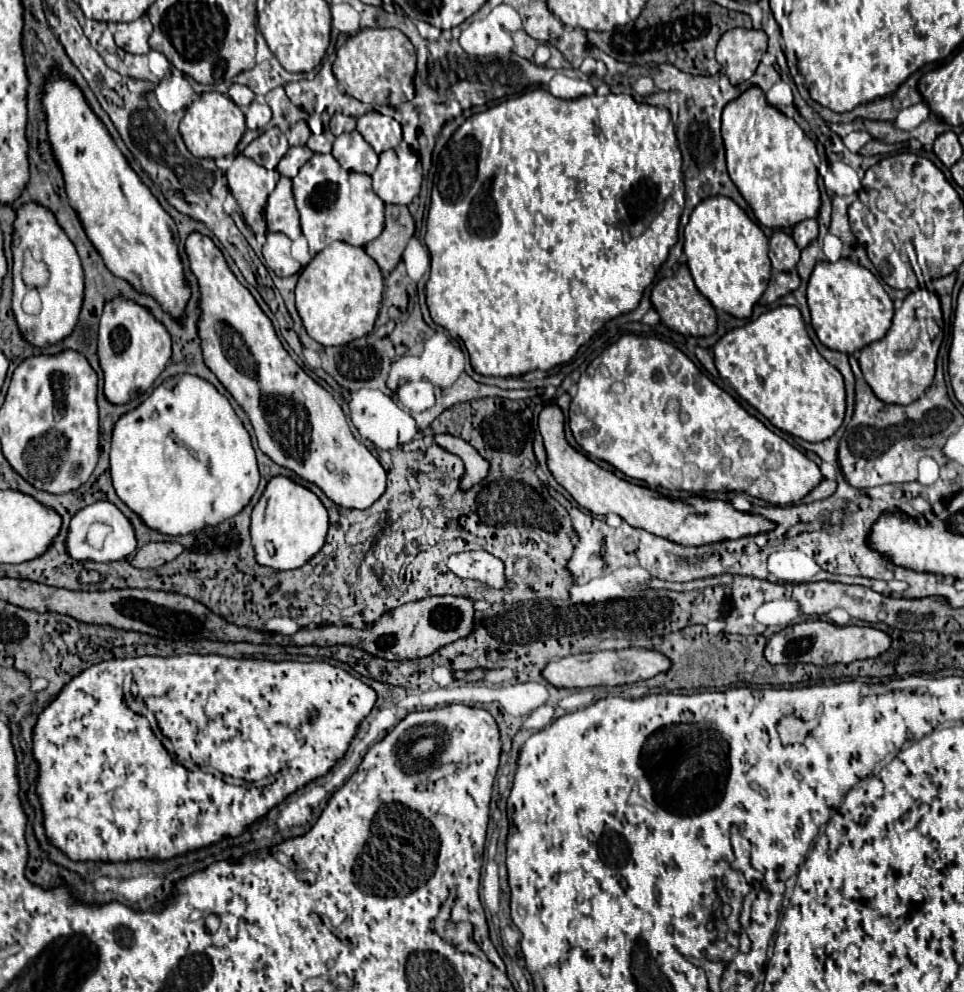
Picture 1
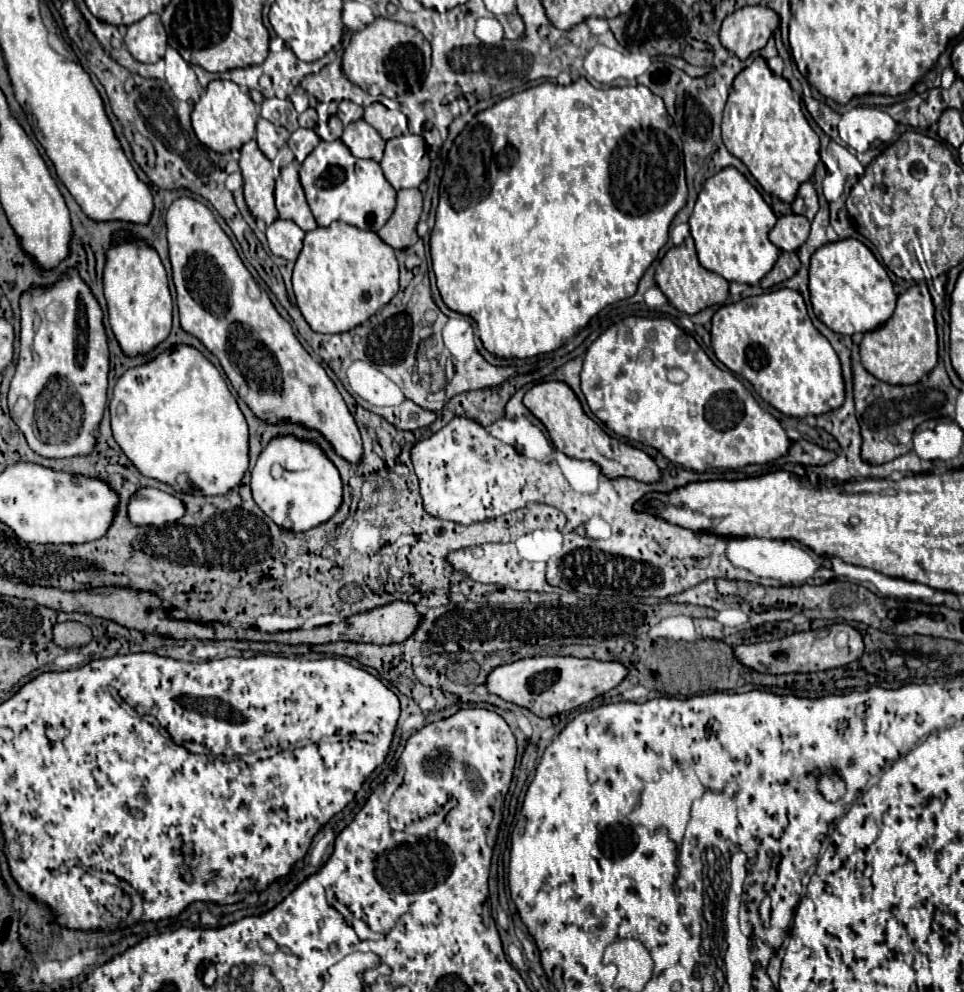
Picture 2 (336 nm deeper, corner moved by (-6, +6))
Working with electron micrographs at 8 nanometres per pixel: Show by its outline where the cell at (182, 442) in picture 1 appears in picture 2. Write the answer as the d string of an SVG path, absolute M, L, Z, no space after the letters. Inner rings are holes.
M178 345L174 347L172 351L164 351L160 353L154 361L146 363L146 365L140 365L140 367L134 367L134 369L128 369L116 383L114 387L114 395L112 395L112 401L110 401L110 415L112 415L112 431L114 431L114 439L116 443L120 445L120 449L124 451L124 455L134 463L134 467L144 475L144 477L152 477L160 483L168 483L172 485L176 491L200 491L204 495L226 495L230 489L234 489L244 473L248 471L248 425L246 425L246 419L236 403L236 399L232 397L232 393L228 391L226 387L226 381L224 377L220 375L220 371L200 353L196 351L194 347L188 347L188 345ZM180 475L186 475L186 481L184 481L184 487L178 483L178 477Z

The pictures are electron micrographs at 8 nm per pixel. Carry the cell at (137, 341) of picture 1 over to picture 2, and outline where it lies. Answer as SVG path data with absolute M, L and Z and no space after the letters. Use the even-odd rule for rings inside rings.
M118 233L114 245L108 251L104 269L104 297L108 303L110 327L128 357L144 355L156 349L172 329L172 297L168 289L168 277L158 253L144 241L124 241Z

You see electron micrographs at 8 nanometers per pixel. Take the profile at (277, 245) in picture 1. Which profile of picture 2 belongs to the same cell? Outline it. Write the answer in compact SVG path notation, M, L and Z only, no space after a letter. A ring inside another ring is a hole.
M276 219L268 229L266 229L266 237L268 237L268 247L274 255L288 259L288 261L296 261L298 253L302 251L302 239L304 239L304 231L294 223L294 221L284 221L284 219Z

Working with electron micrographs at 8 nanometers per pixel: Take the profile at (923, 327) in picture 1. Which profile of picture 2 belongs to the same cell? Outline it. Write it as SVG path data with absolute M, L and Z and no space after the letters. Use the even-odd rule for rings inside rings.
M912 285L898 297L894 315L876 331L864 333L860 343L864 369L890 385L912 385L930 373L938 363L938 335L934 303L926 285Z

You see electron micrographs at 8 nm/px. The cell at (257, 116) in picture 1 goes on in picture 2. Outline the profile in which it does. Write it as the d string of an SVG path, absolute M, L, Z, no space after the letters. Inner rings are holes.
M264 99L260 117L268 119L274 125L286 127L288 131L298 129L298 121L296 121L298 113L294 111L294 105L290 99Z

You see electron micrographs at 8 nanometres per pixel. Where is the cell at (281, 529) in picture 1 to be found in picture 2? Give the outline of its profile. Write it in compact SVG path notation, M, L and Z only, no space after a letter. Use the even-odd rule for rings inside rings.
M284 437L284 439L274 439L268 443L268 447L260 453L254 469L252 469L252 495L256 505L280 527L280 529L288 529L294 533L304 533L310 531L322 523L326 523L330 517L334 517L340 509L342 503L342 481L340 481L340 473L336 471L336 467L330 463L330 459L310 441L298 441L294 437ZM280 463L284 473L280 479L272 477L272 465Z

